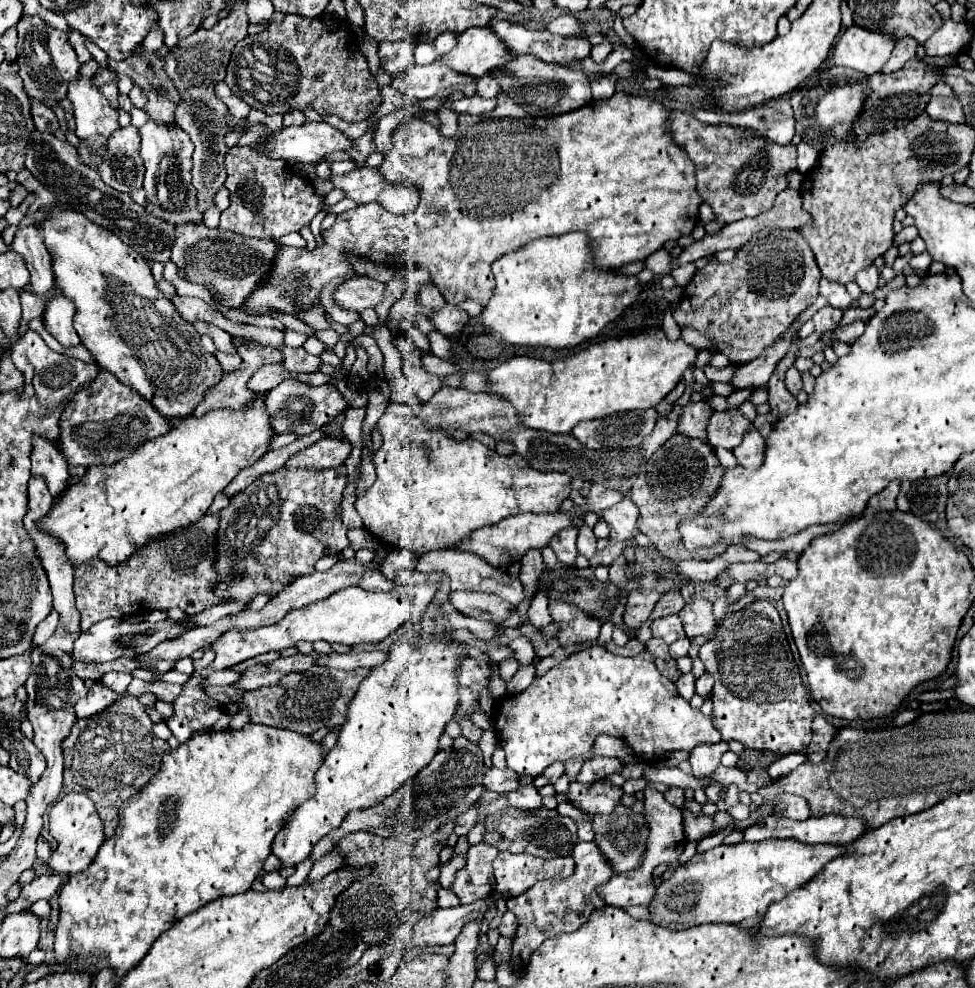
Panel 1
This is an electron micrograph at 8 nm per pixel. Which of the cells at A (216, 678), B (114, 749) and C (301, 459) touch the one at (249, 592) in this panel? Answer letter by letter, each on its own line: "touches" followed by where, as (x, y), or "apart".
A: apart
B: apart
C: touches (312, 469)

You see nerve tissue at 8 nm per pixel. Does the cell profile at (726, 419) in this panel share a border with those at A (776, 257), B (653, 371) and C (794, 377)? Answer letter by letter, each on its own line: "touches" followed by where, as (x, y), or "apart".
A: apart
B: apart
C: apart

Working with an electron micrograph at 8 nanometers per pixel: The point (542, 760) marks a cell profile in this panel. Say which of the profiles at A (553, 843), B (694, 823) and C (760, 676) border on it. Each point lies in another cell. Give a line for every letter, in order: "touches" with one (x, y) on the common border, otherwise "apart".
A: apart
B: apart
C: touches (716, 728)

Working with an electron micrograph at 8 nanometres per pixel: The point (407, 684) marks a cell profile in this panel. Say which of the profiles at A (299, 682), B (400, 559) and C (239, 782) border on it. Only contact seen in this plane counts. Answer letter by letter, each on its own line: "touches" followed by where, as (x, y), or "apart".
A: touches (354, 697)
B: apart
C: touches (300, 804)

